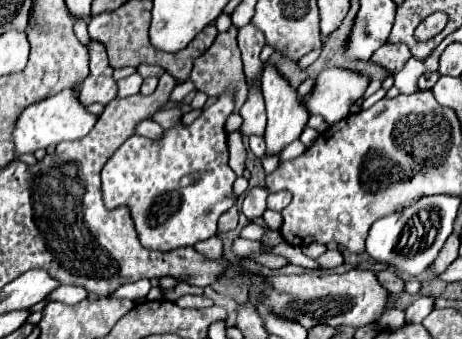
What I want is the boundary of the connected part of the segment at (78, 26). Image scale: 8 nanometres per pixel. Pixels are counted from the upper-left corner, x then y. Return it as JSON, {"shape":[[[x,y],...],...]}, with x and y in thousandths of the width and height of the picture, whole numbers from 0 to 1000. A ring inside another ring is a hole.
{"shape":[[[158,53],[158,59],[160,59],[158,88],[165,109],[182,136],[188,136],[197,118],[188,88],[193,59],[165,53]]]}

